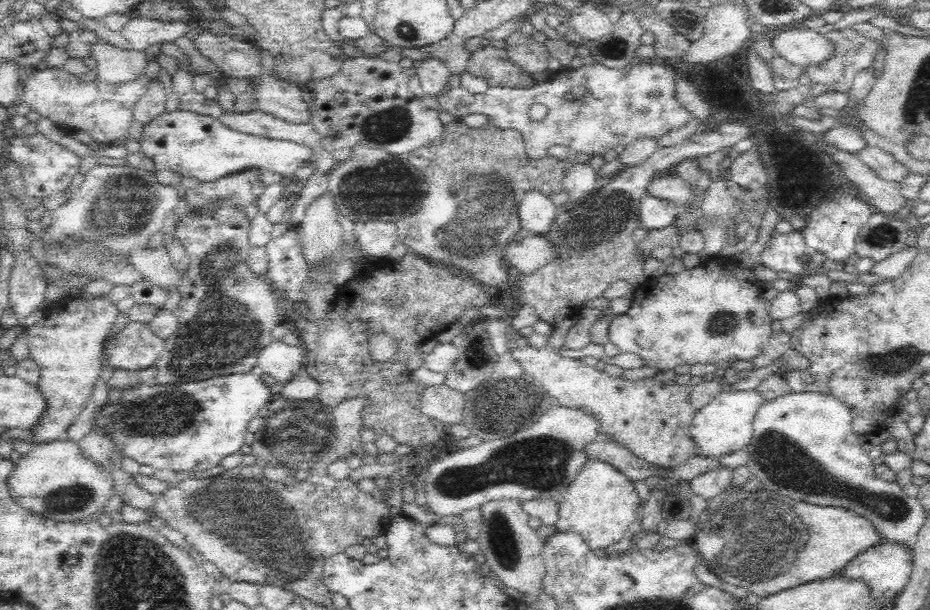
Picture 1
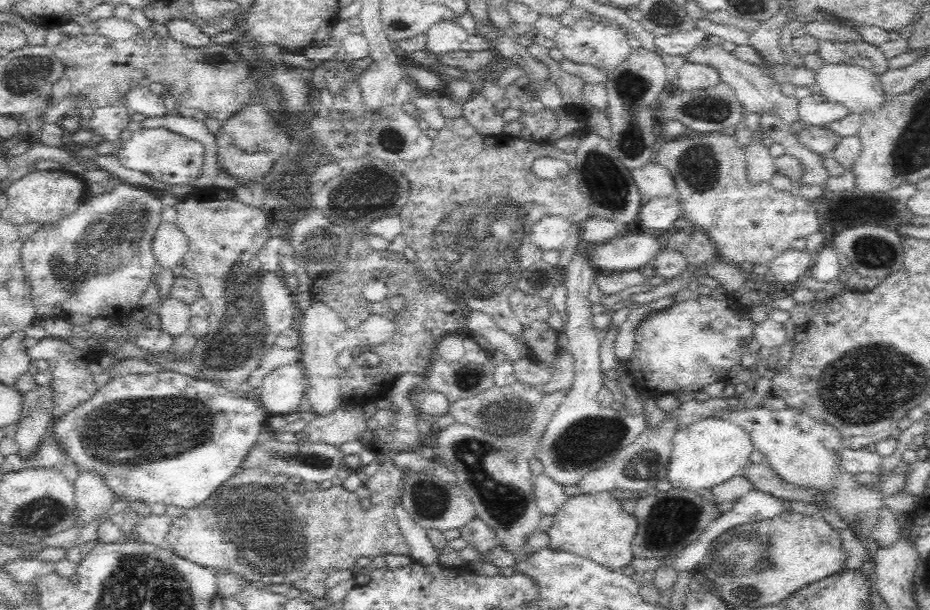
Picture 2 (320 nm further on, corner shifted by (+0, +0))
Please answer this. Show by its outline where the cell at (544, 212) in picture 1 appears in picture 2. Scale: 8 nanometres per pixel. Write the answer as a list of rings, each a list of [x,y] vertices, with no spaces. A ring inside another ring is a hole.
[[[545,216],[533,224],[530,240],[538,248],[558,251],[566,244],[571,221],[563,216]]]

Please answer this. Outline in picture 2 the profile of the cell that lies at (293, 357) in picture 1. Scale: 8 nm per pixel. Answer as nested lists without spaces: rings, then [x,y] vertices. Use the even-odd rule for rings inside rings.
[[[294,361],[268,371],[256,394],[268,415],[286,415],[305,407],[306,387],[303,364]]]

